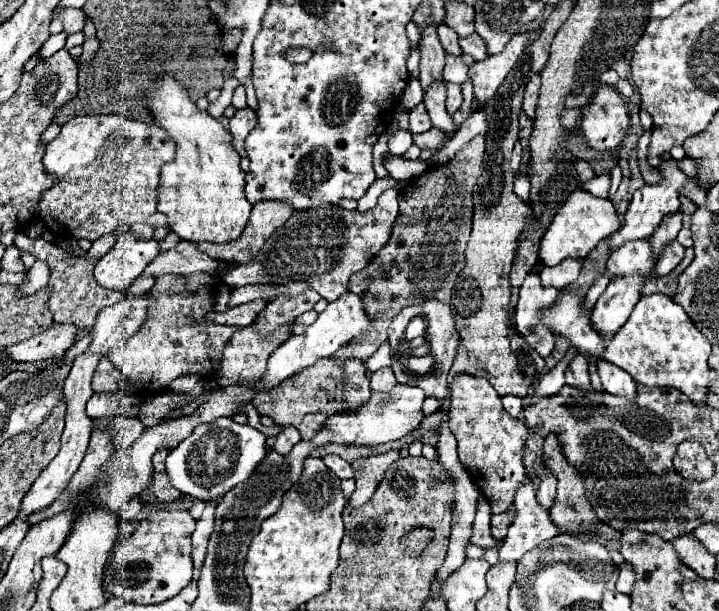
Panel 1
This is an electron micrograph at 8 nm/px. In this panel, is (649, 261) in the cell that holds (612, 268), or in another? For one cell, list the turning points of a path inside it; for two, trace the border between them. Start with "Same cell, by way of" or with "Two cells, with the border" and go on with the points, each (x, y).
Same cell, by way of (622, 268)

